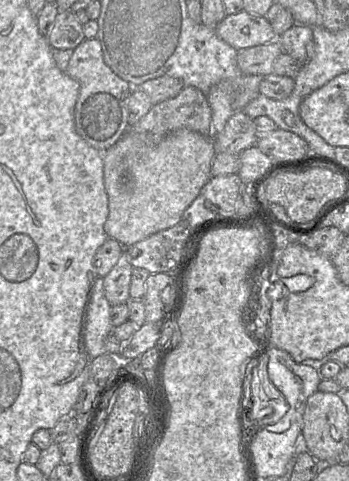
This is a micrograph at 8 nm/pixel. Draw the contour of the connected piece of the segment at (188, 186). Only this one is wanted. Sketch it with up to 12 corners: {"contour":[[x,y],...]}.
{"contour":[[125,134],[103,155],[108,238],[171,228],[211,177],[211,137]]}

